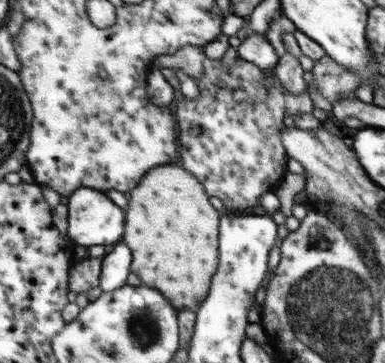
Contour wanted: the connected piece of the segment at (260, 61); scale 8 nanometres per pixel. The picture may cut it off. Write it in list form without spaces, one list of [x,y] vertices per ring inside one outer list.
[[[248,32],[240,42],[238,57],[252,62],[261,69],[274,68],[278,62],[278,55],[265,34]]]

